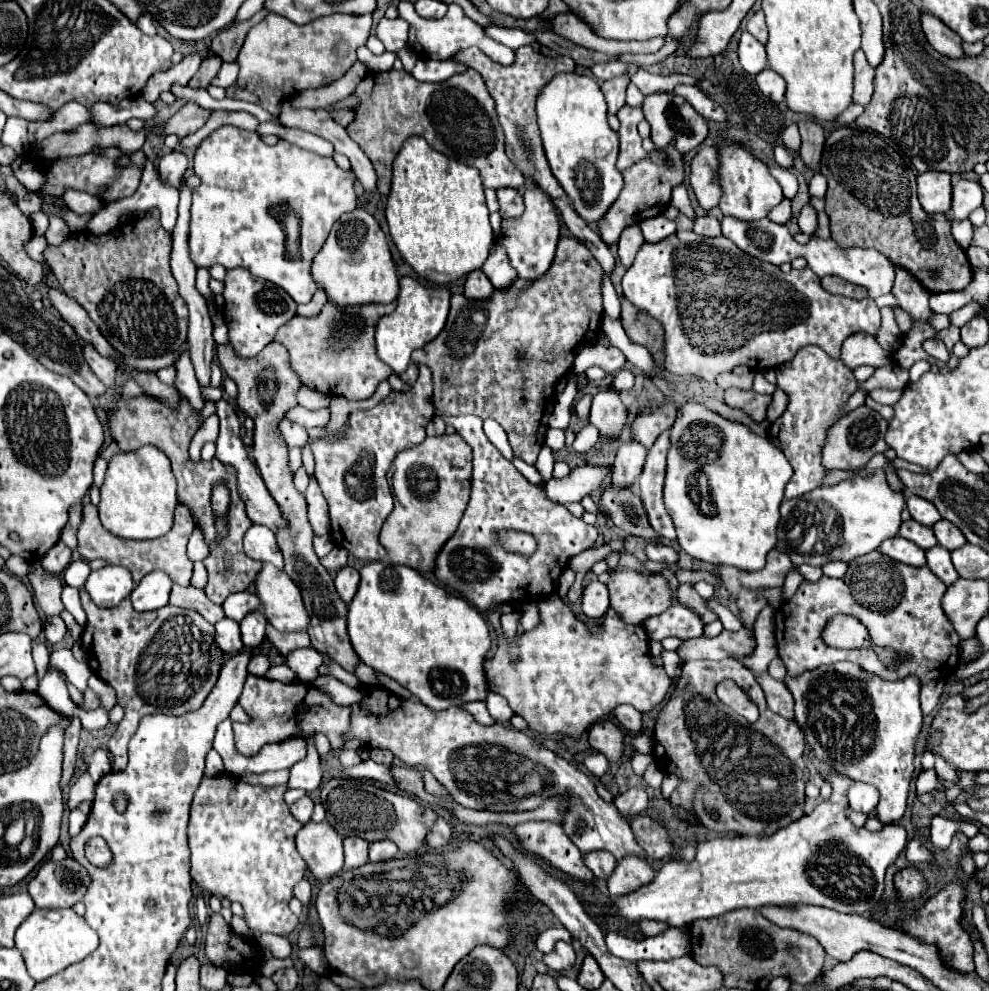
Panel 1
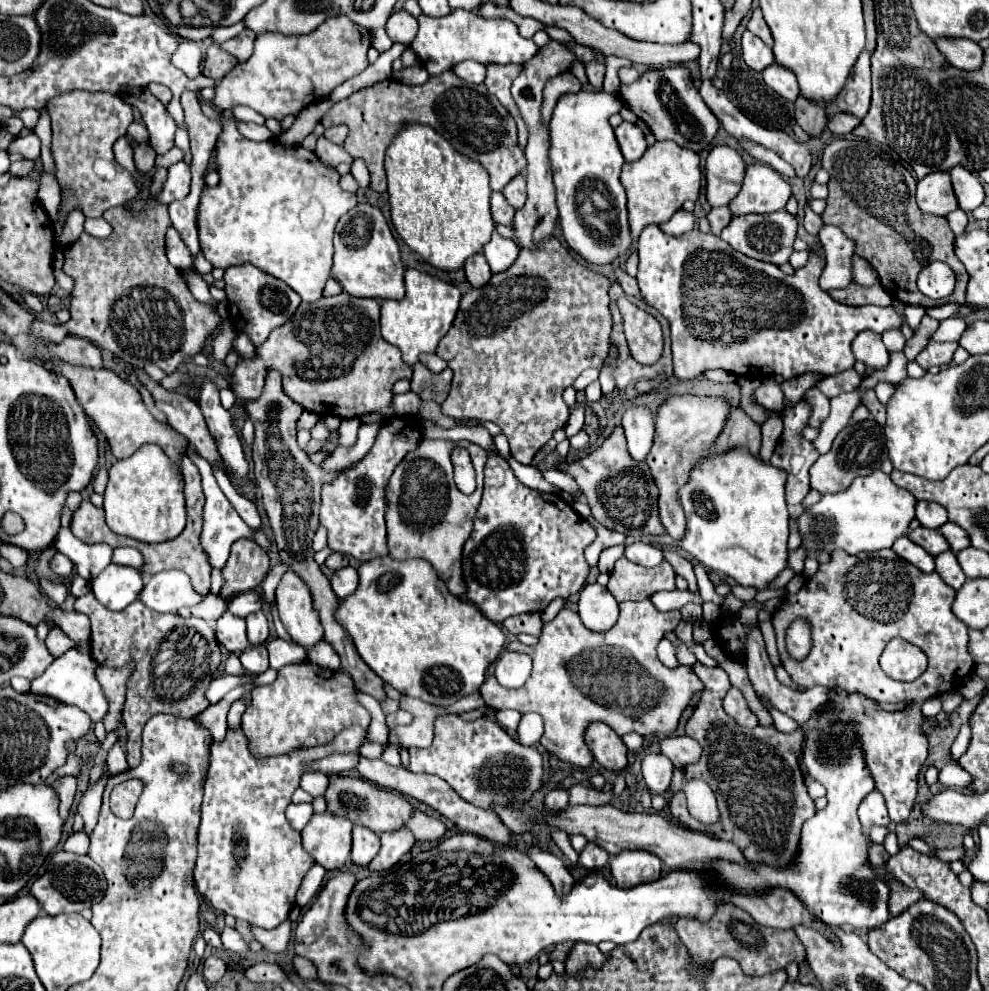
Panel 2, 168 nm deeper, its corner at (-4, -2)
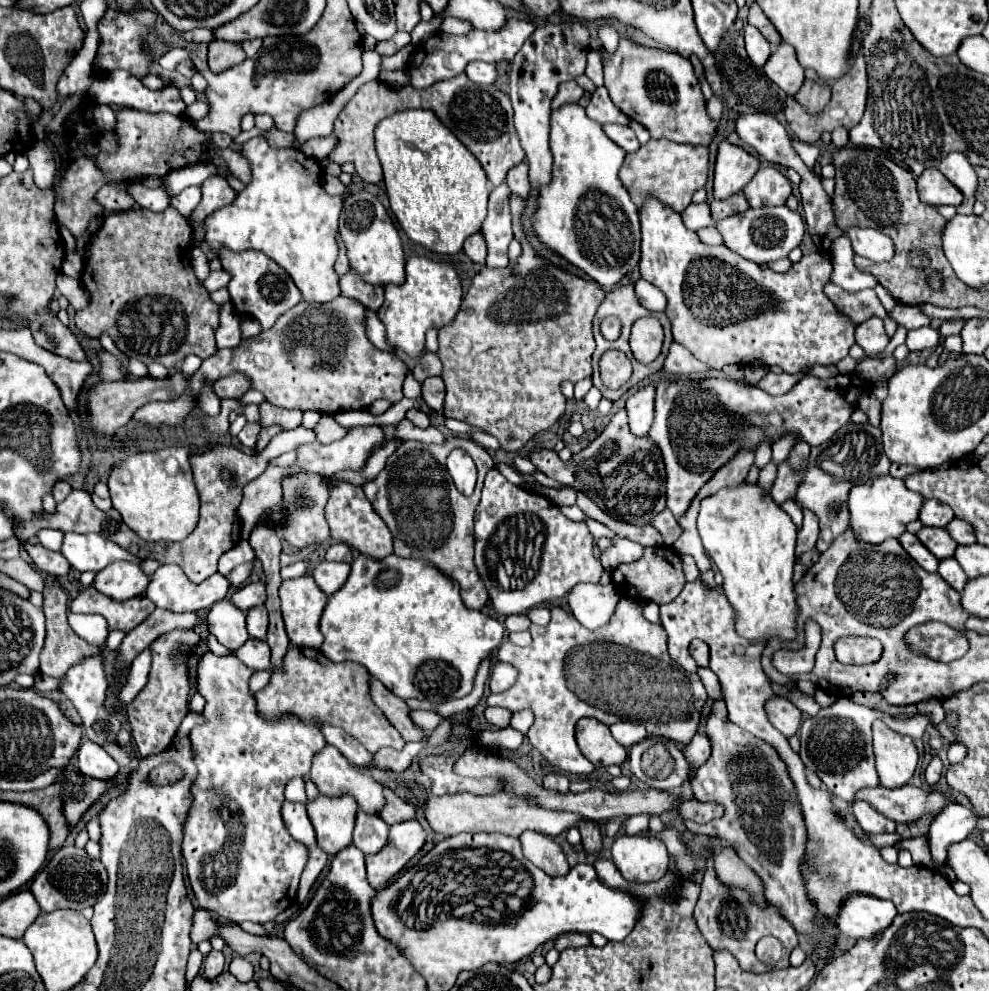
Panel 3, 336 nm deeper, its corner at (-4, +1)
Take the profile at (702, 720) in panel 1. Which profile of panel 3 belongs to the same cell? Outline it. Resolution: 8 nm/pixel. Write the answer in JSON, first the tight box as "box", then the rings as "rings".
{"box":[685,698,839,962],"rings":[[[723,698],[715,700],[705,730],[711,742],[711,758],[689,776],[689,786],[695,800],[717,802],[725,808],[725,814],[709,824],[685,820],[687,830],[729,842],[763,880],[767,902],[791,922],[797,934],[811,942],[821,960],[829,962],[839,946],[839,930],[833,922],[819,916],[803,882],[801,864],[807,850],[807,828],[799,802],[795,802],[795,782],[791,782],[791,776],[787,774],[787,764],[771,744],[747,734],[747,730],[735,726],[727,718]]]}

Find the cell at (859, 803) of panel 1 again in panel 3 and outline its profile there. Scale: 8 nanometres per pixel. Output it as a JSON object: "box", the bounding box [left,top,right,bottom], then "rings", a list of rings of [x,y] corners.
{"box":[853,802,895,834],"rings":[[[855,802],[853,804],[853,816],[859,822],[859,826],[869,834],[881,834],[881,832],[895,832],[895,822],[889,818],[883,818],[877,810],[871,810],[867,802]]]}

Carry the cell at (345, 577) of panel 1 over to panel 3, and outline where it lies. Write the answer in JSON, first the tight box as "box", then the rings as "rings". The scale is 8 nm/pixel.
{"box":[313,560,351,594],"rings":[[[323,560],[315,570],[313,570],[313,578],[317,582],[317,586],[327,594],[335,594],[349,578],[351,574],[351,564],[345,562],[327,562]]]}

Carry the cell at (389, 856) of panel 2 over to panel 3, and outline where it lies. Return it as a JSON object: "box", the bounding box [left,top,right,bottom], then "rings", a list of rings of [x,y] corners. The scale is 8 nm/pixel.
{"box":[367,820,425,890],"rings":[[[417,820],[393,824],[389,828],[389,840],[385,848],[373,856],[367,856],[367,878],[369,884],[379,890],[383,888],[425,844],[425,830]]]}

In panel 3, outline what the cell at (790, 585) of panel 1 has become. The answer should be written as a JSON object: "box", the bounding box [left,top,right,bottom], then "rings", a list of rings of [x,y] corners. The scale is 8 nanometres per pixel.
{"box":[797,510,819,552],"rings":[[[803,510],[803,526],[797,534],[797,552],[813,550],[817,534],[819,534],[819,520],[815,518],[815,514],[811,514],[811,510]]]}

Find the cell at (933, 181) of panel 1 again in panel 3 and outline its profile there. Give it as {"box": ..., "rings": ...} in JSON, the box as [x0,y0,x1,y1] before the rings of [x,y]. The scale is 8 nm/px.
{"box":[917,168,963,206],"rings":[[[927,168],[917,178],[917,190],[919,200],[929,206],[959,206],[963,202],[963,194],[937,168]]]}

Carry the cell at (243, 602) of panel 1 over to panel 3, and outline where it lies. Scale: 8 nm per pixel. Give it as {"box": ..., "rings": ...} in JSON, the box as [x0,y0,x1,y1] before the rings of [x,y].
{"box":[231,582,265,612],"rings":[[[251,582],[245,584],[243,588],[239,588],[233,596],[231,596],[233,604],[237,608],[241,608],[243,612],[247,612],[249,608],[255,608],[259,604],[265,602],[265,584],[263,582]]]}

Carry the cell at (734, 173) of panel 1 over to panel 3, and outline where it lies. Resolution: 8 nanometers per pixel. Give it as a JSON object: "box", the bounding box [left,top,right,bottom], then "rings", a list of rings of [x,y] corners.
{"box":[743,166,791,208],"rings":[[[761,166],[753,180],[743,188],[751,208],[783,206],[791,196],[791,182],[773,166]]]}

